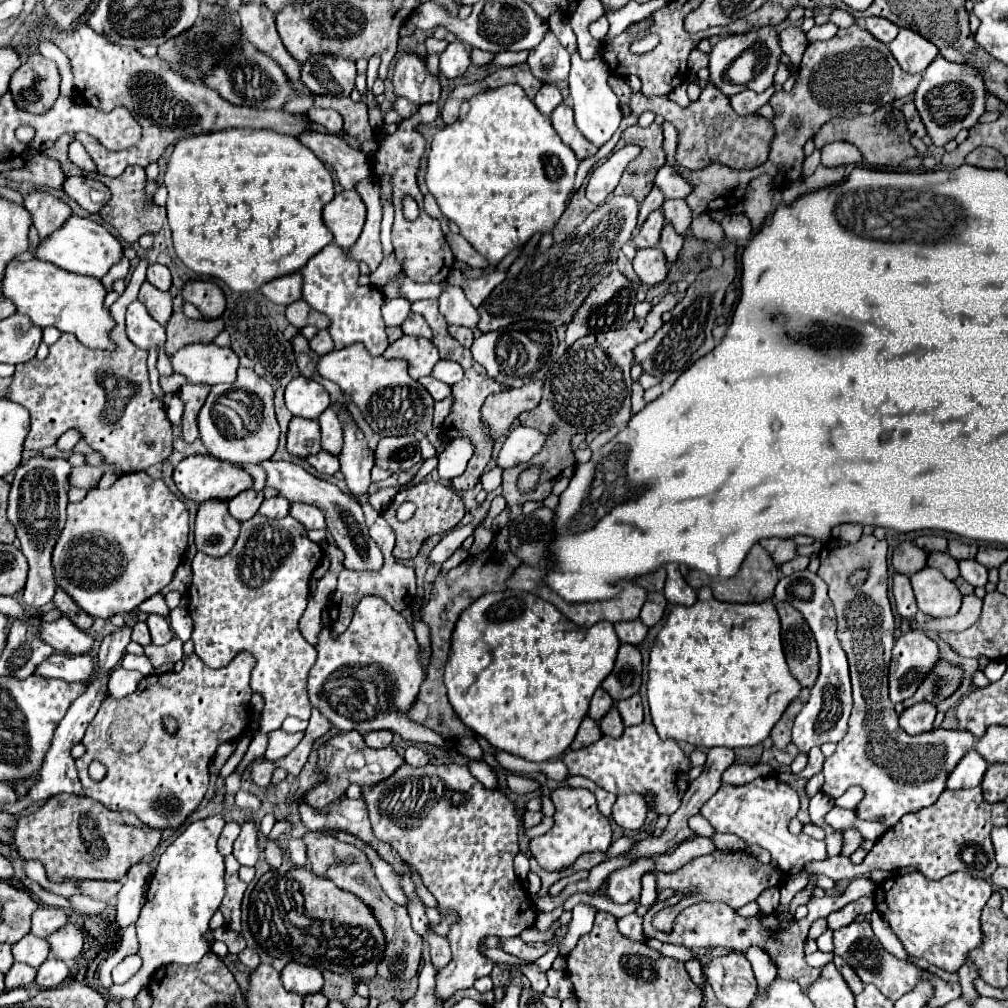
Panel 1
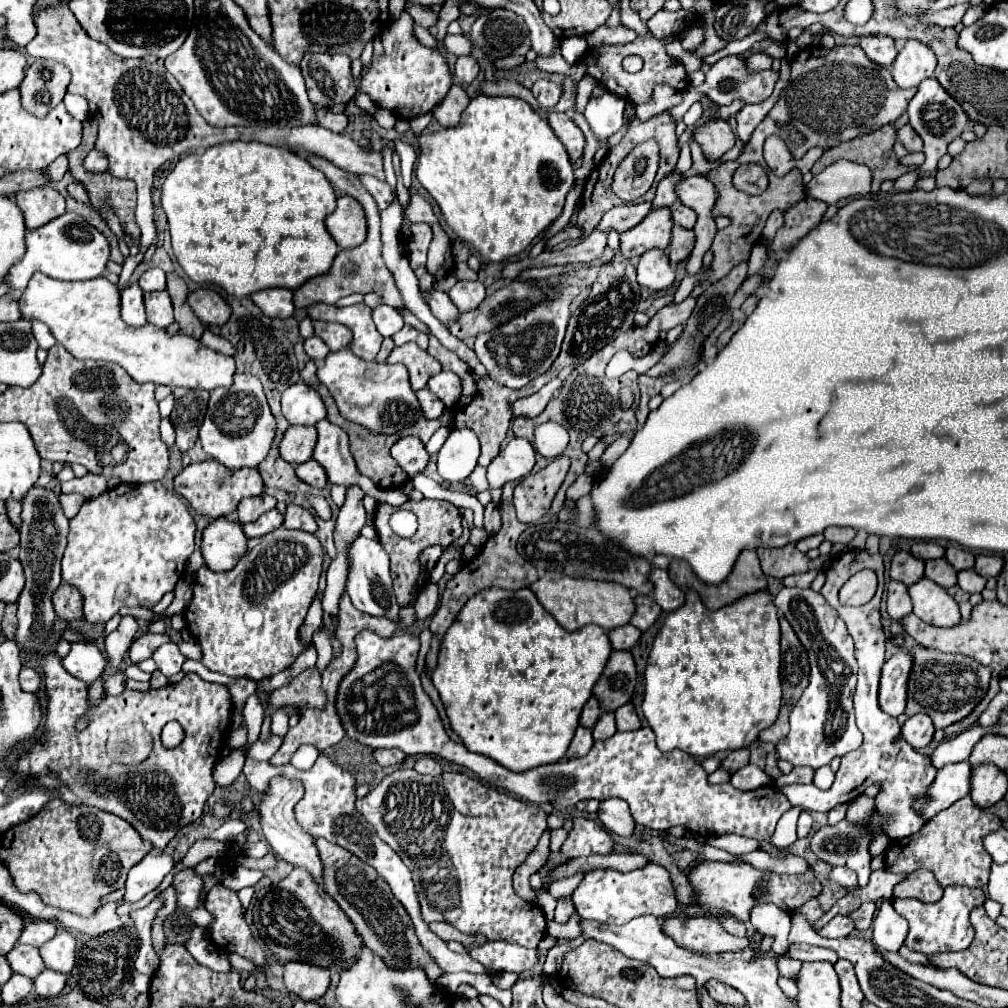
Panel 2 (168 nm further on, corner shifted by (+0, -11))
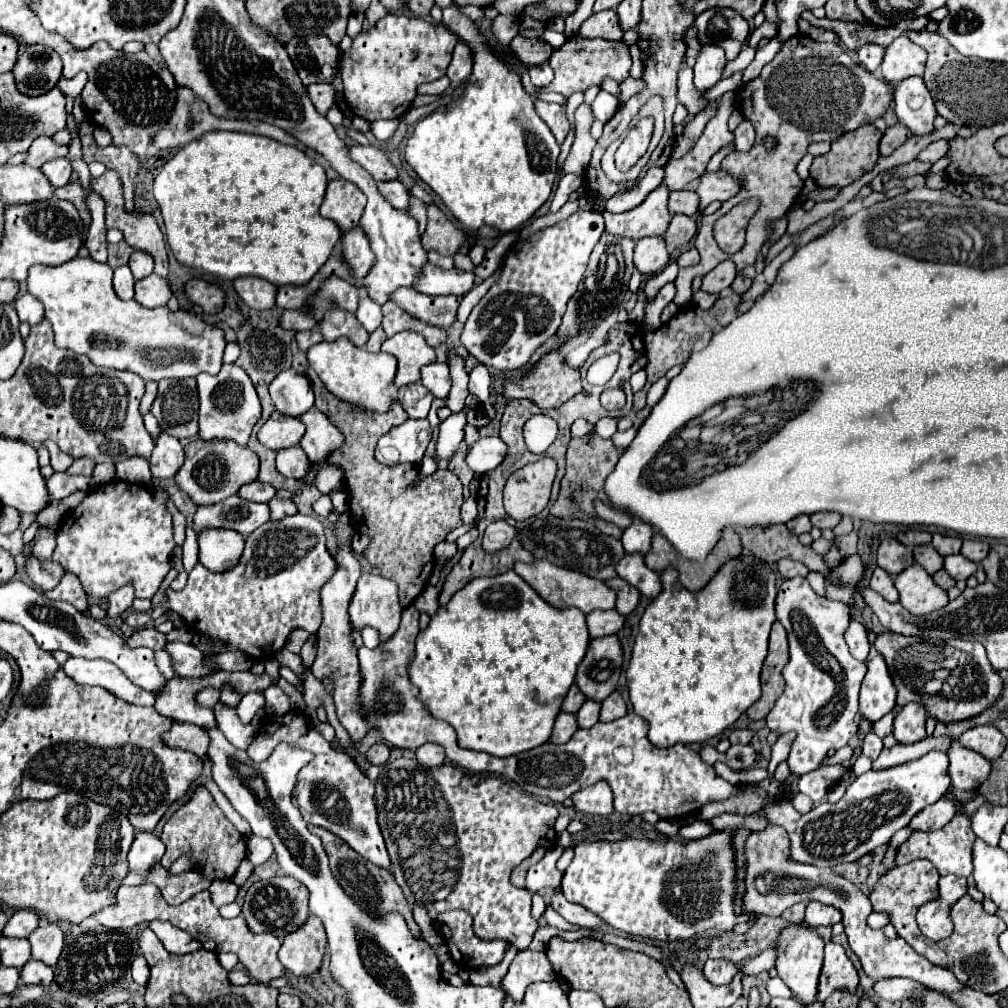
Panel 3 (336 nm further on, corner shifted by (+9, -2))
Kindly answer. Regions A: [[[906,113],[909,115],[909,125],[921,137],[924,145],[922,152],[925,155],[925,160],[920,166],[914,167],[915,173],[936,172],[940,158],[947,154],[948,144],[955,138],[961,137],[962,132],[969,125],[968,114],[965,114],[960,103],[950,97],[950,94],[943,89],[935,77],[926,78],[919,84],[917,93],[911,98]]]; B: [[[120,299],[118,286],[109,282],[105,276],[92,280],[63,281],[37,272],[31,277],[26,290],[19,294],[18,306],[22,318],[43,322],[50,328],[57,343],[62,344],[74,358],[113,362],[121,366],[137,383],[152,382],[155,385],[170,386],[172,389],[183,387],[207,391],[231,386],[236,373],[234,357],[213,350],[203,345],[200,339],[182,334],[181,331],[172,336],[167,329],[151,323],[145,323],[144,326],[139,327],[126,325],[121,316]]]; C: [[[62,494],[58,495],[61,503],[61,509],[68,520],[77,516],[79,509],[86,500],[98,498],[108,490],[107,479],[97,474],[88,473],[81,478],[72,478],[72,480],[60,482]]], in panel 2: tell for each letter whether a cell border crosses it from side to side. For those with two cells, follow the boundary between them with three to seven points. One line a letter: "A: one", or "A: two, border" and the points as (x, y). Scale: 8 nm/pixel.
A: one
B: one
C: two, border (62, 494), (77, 492), (86, 499)

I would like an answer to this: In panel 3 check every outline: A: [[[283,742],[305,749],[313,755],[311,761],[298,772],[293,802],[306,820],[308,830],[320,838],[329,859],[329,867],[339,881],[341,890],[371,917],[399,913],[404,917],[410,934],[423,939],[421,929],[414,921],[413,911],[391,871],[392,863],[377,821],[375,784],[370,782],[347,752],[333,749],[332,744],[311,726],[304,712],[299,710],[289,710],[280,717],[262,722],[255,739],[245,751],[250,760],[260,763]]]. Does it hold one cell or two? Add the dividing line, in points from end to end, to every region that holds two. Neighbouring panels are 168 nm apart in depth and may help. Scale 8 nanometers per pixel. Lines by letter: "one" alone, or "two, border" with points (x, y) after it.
A: two, border (307, 824), (311, 823), (332, 832), (364, 859), (390, 870)

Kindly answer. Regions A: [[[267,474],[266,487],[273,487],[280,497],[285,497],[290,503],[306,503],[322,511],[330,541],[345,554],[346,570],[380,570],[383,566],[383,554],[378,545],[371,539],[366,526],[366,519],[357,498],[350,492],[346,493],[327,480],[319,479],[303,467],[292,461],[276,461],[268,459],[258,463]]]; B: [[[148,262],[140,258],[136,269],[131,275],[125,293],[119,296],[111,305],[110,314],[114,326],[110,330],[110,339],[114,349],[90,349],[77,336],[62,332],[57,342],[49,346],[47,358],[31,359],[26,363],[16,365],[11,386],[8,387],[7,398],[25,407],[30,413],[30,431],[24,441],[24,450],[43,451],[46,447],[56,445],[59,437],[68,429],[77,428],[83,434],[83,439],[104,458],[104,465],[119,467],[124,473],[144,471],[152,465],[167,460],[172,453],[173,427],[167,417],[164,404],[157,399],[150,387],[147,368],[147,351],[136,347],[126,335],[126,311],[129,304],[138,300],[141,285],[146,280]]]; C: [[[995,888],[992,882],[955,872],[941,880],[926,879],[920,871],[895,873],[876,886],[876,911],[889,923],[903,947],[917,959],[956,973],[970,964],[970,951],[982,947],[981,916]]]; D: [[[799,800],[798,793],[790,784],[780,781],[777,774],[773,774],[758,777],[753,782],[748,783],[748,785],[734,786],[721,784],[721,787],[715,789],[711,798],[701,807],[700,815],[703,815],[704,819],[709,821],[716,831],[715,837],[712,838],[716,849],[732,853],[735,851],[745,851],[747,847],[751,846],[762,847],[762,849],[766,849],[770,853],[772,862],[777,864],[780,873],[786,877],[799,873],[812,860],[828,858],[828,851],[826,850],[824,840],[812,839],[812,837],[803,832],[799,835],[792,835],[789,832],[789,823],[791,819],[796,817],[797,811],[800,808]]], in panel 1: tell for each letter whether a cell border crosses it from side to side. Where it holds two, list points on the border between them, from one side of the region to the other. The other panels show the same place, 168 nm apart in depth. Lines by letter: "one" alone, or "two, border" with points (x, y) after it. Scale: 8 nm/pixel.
A: one
B: one
C: one
D: two, border (716, 833), (729, 832), (736, 834), (747, 846)

